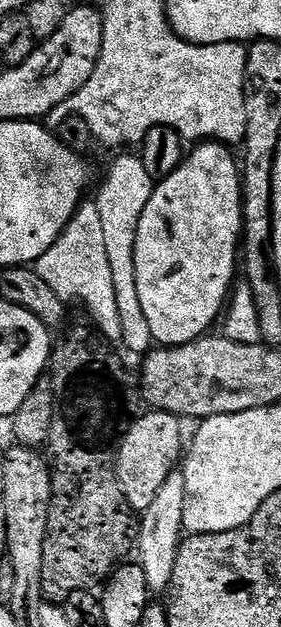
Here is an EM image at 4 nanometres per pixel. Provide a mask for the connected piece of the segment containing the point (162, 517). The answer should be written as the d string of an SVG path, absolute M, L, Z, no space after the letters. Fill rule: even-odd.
M177 469L172 472L172 476L166 481L166 485L162 485L162 489L158 493L158 497L154 499L151 505L142 512L141 521L138 523L138 547L140 543L140 555L142 566L146 573L146 581L148 582L149 592L153 596L160 595L164 590L173 586L172 574L176 568L176 558L180 552L180 544L185 538L184 529L184 506L186 505L186 481L184 480L183 470Z

